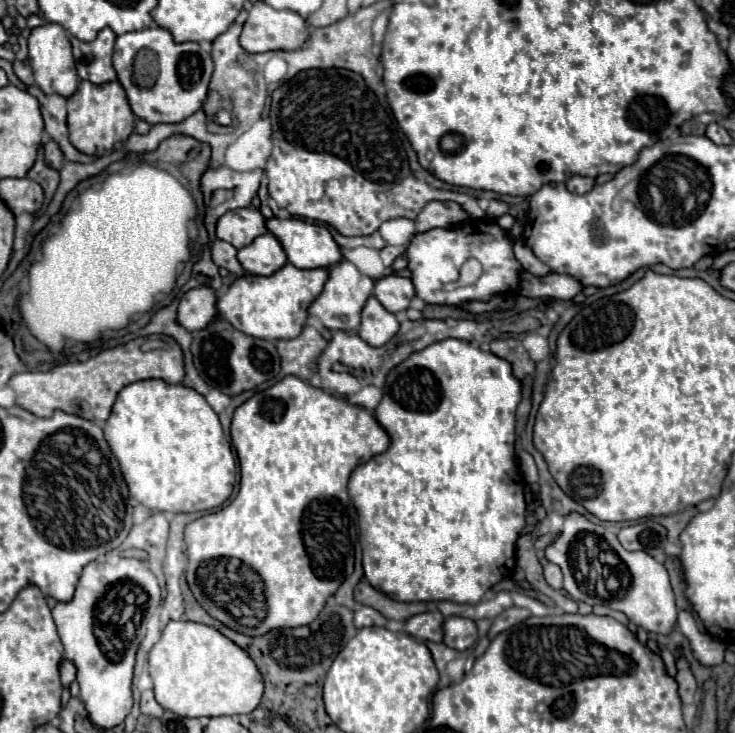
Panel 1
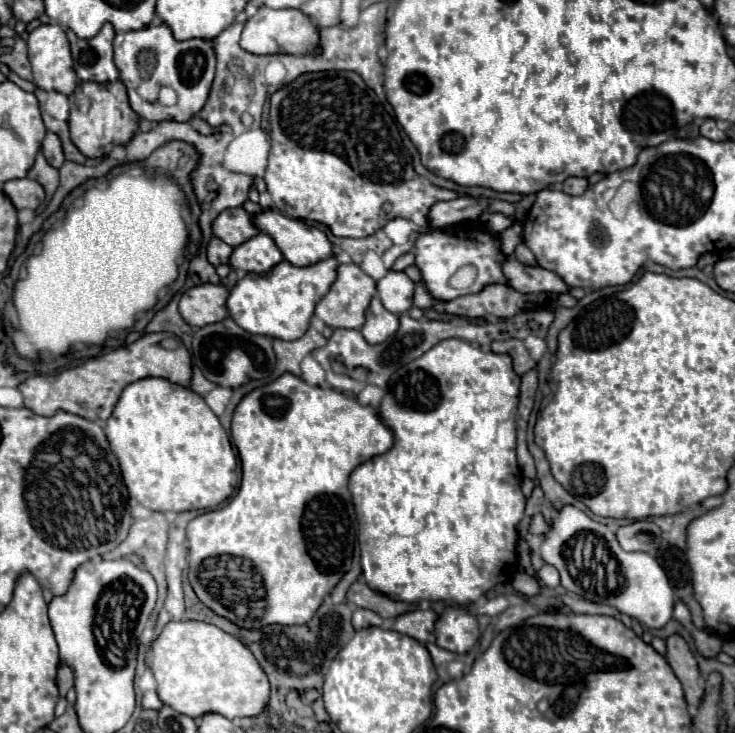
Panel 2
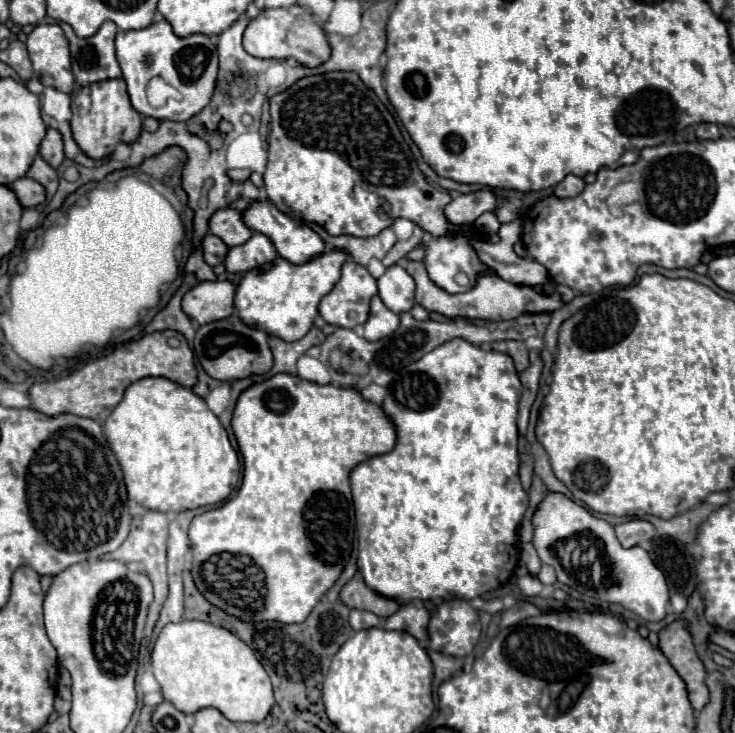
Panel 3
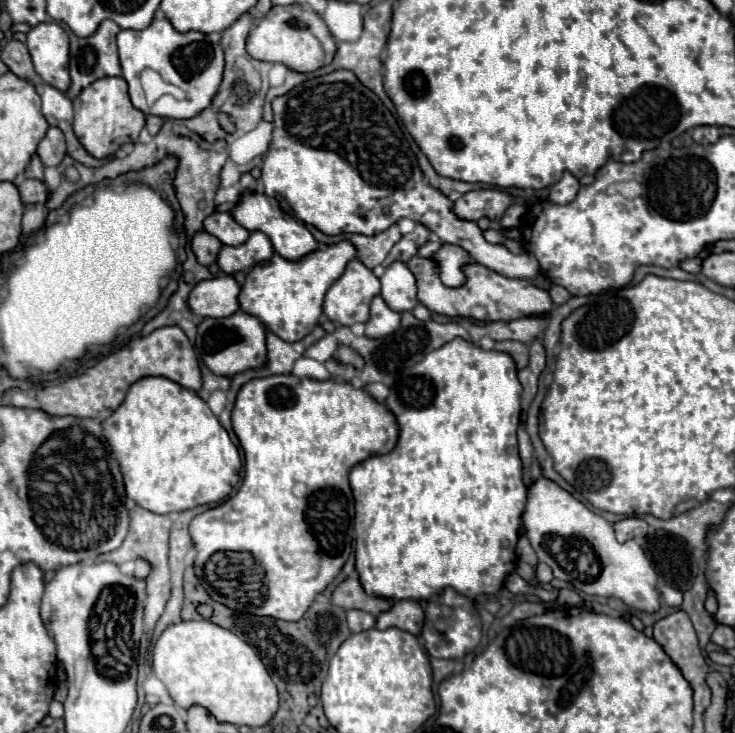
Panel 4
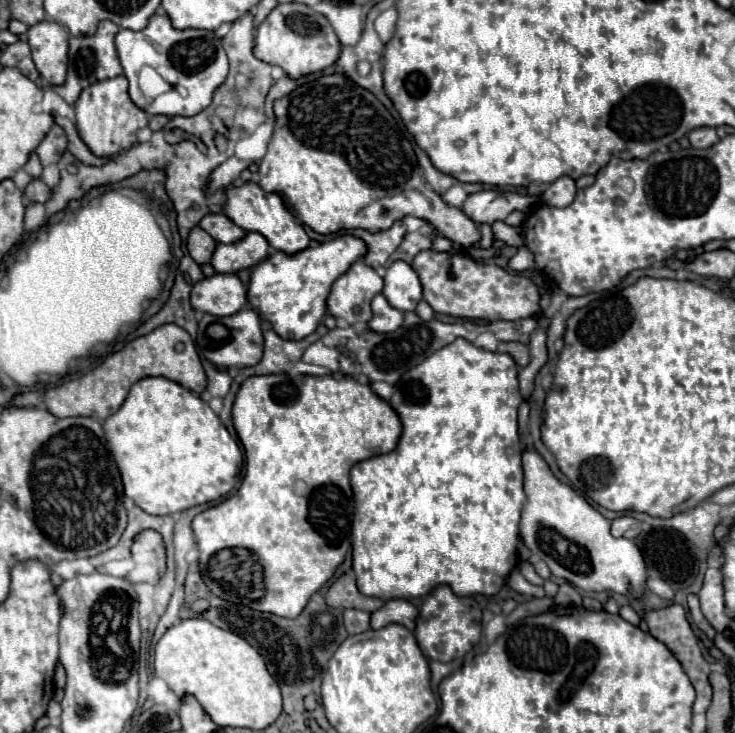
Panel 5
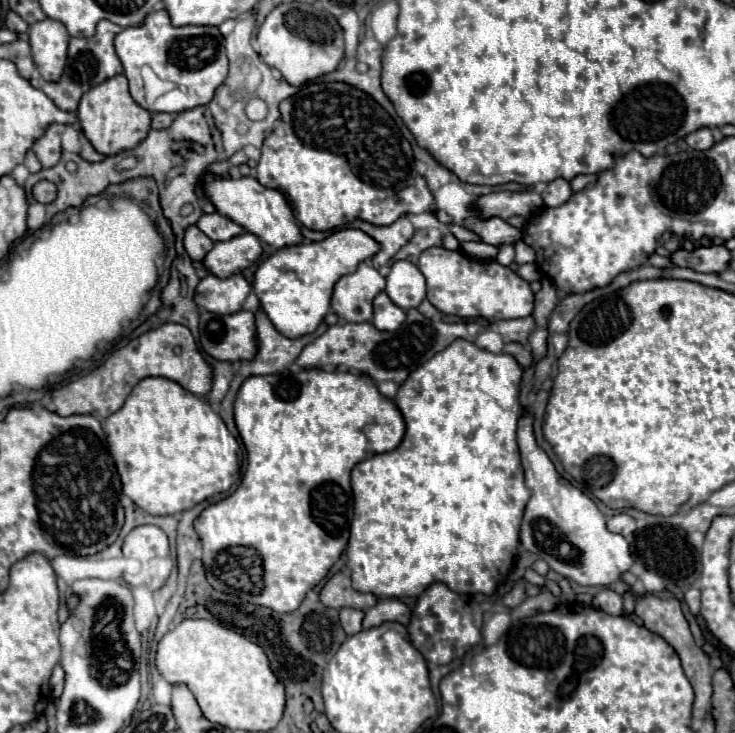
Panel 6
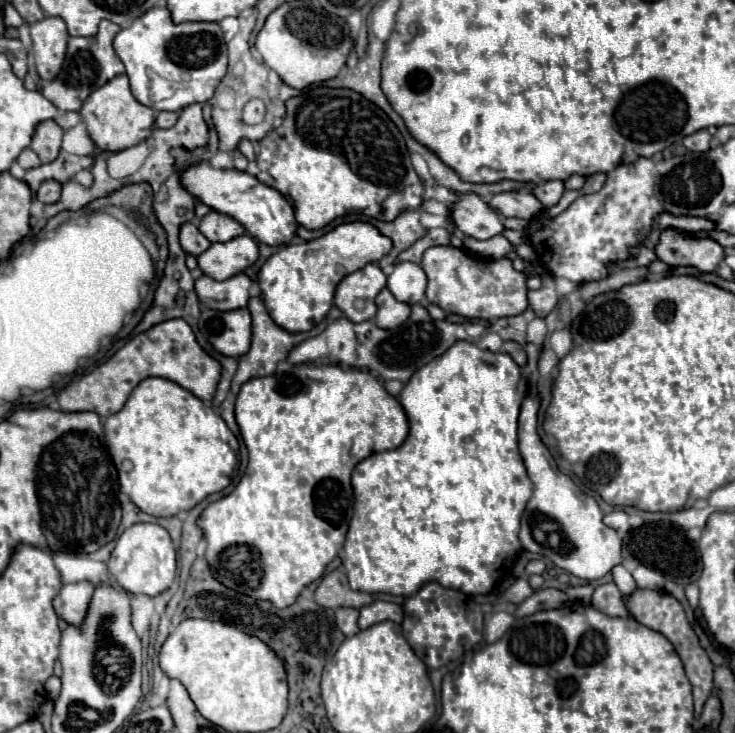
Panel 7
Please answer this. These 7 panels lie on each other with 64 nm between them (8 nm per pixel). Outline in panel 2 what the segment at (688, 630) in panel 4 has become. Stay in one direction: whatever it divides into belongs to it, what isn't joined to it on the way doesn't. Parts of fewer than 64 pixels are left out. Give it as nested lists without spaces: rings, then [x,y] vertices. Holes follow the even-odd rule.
[[[670,636],[666,640],[666,646],[668,646],[666,660],[682,684],[688,706],[698,706],[704,696],[704,686],[702,686],[702,676],[698,672],[696,660],[694,660],[686,640],[682,636]]]

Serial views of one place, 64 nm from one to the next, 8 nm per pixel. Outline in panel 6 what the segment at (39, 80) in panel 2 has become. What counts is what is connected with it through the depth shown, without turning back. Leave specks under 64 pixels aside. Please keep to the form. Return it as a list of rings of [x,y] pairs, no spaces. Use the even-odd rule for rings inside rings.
[[[46,18],[42,22],[36,22],[28,28],[30,46],[32,46],[32,58],[46,82],[58,82],[64,64],[66,64],[66,52],[68,52],[68,40],[70,34],[58,20]]]

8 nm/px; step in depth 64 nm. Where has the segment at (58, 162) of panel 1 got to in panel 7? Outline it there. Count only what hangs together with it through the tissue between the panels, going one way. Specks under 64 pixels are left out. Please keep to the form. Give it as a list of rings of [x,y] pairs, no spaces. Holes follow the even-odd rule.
[[[46,120],[36,128],[30,148],[38,154],[42,164],[48,164],[58,158],[60,142],[62,142],[62,128],[54,120]]]

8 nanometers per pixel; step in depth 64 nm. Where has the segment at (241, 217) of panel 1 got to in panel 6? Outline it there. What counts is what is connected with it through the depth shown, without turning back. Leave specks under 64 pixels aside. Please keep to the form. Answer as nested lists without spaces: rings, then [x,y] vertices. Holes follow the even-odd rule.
[[[214,212],[214,214],[204,214],[198,224],[196,224],[210,240],[218,242],[218,240],[230,240],[234,236],[244,234],[244,228],[238,226],[236,222],[232,222],[230,218]]]

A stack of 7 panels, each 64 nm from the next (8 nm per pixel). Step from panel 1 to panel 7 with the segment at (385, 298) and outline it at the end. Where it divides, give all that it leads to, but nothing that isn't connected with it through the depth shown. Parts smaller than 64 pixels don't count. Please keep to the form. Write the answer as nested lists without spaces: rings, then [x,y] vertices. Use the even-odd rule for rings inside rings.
[[[398,262],[394,264],[394,272],[388,276],[386,288],[396,300],[404,304],[420,304],[424,302],[426,288],[424,270],[414,262]]]

